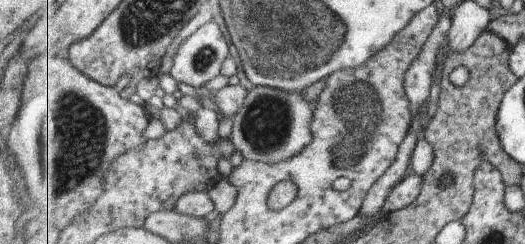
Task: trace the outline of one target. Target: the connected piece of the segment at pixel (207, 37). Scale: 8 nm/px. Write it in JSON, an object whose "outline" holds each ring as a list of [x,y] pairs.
{"outline":[[[212,20],[207,21],[207,24],[202,24],[190,37],[182,42],[178,53],[175,55],[170,75],[175,81],[184,82],[195,89],[205,87],[208,82],[221,74],[221,66],[230,57],[229,52],[231,52],[229,42],[223,36],[219,24]]]}

